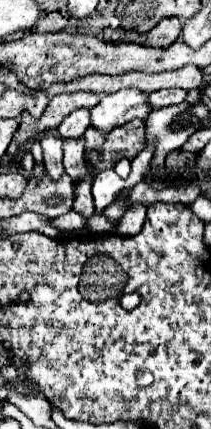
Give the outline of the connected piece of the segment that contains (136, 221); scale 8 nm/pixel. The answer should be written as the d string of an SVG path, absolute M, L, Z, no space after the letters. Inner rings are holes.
M135 205L119 223L119 235L125 235L125 237L131 237L131 235L137 235L143 227L143 219L145 219L145 211L147 207L145 205Z

